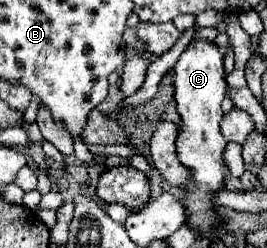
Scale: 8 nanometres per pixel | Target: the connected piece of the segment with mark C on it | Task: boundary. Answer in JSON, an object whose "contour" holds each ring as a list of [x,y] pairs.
{"contour":[[[194,40],[184,50],[180,60],[174,66],[174,102],[176,110],[182,116],[182,128],[176,138],[176,152],[184,166],[194,170],[192,182],[186,188],[186,212],[190,226],[208,230],[218,224],[220,218],[214,212],[212,192],[222,188],[222,180],[228,174],[228,168],[222,160],[222,152],[226,140],[220,134],[222,120],[222,100],[226,98],[226,70],[224,70],[224,54],[210,40]]]}

